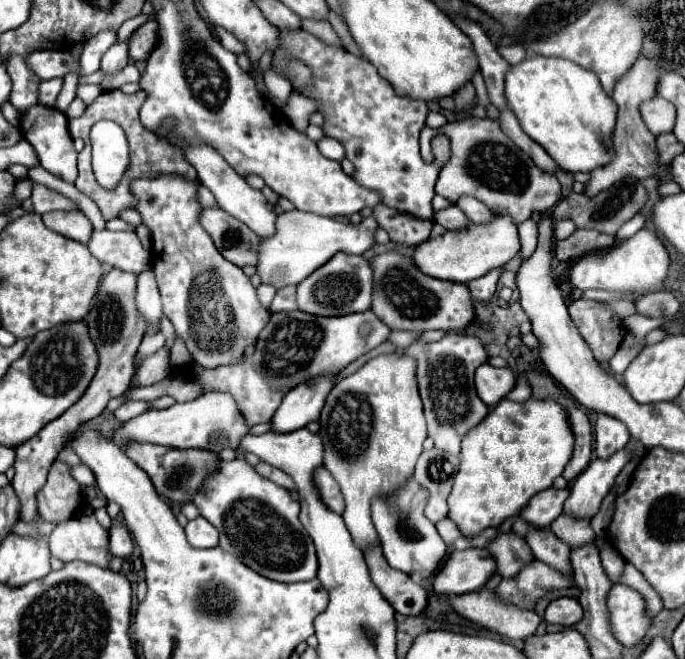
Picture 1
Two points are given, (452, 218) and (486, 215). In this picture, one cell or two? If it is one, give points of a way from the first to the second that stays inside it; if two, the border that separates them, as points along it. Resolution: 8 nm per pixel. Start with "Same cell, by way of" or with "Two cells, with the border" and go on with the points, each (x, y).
Two cells, with the border (457, 204), (457, 207), (463, 210), (463, 213), (465, 213), (465, 215), (469, 217), (472, 223)

